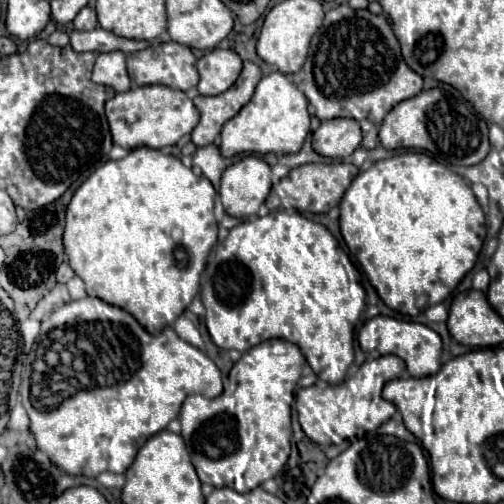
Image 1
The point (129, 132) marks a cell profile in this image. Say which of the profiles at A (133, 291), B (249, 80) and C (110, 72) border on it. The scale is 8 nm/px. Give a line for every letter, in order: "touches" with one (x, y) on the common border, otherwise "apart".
A: touches (145, 146)
B: touches (199, 115)
C: touches (123, 91)

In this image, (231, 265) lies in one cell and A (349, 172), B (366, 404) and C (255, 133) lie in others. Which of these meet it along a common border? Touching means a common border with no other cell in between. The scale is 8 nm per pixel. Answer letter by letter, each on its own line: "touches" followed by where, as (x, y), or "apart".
A: touches (288, 208)
B: touches (338, 383)
C: apart

